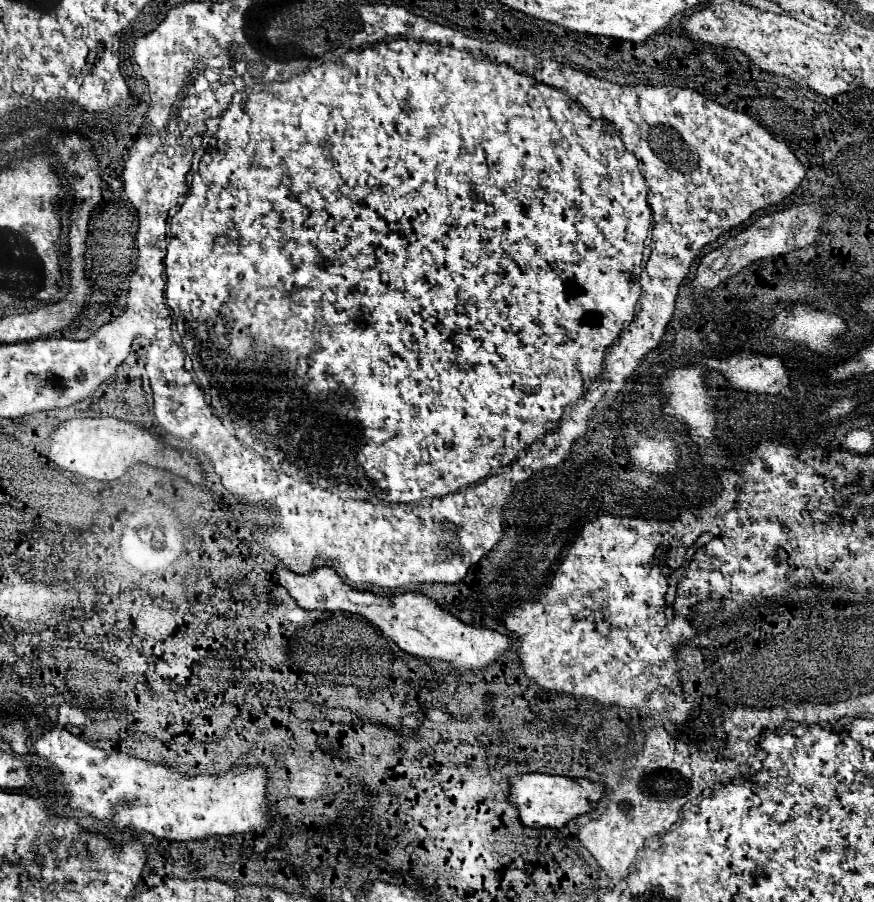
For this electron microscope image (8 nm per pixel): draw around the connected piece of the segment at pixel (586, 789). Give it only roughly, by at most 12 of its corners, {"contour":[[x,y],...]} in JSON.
{"contour":[[512,776],[520,822],[564,826],[604,792],[582,778]]}

